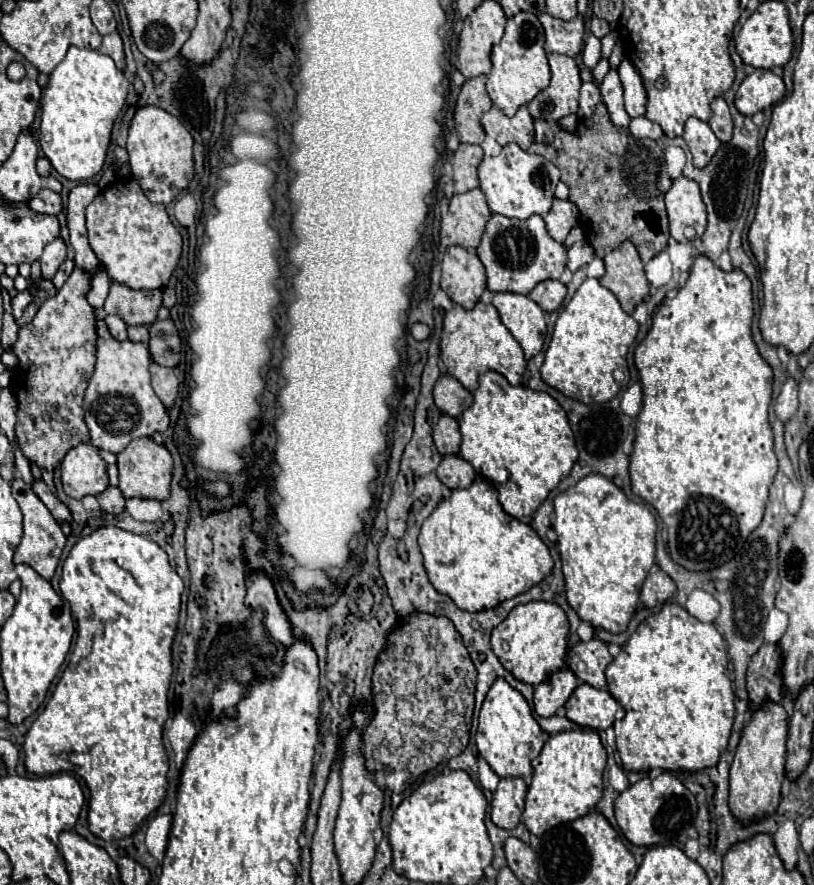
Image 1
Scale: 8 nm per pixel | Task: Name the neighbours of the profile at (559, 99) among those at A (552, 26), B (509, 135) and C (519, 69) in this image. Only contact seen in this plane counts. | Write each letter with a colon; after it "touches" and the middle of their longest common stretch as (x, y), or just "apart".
A: touches (563, 54)
B: touches (529, 113)
C: touches (546, 85)

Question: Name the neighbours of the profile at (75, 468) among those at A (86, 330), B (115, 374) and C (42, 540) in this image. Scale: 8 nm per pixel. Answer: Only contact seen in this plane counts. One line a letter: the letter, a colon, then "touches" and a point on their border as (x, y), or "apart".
A: touches (70, 449)
B: touches (94, 445)
C: apart

